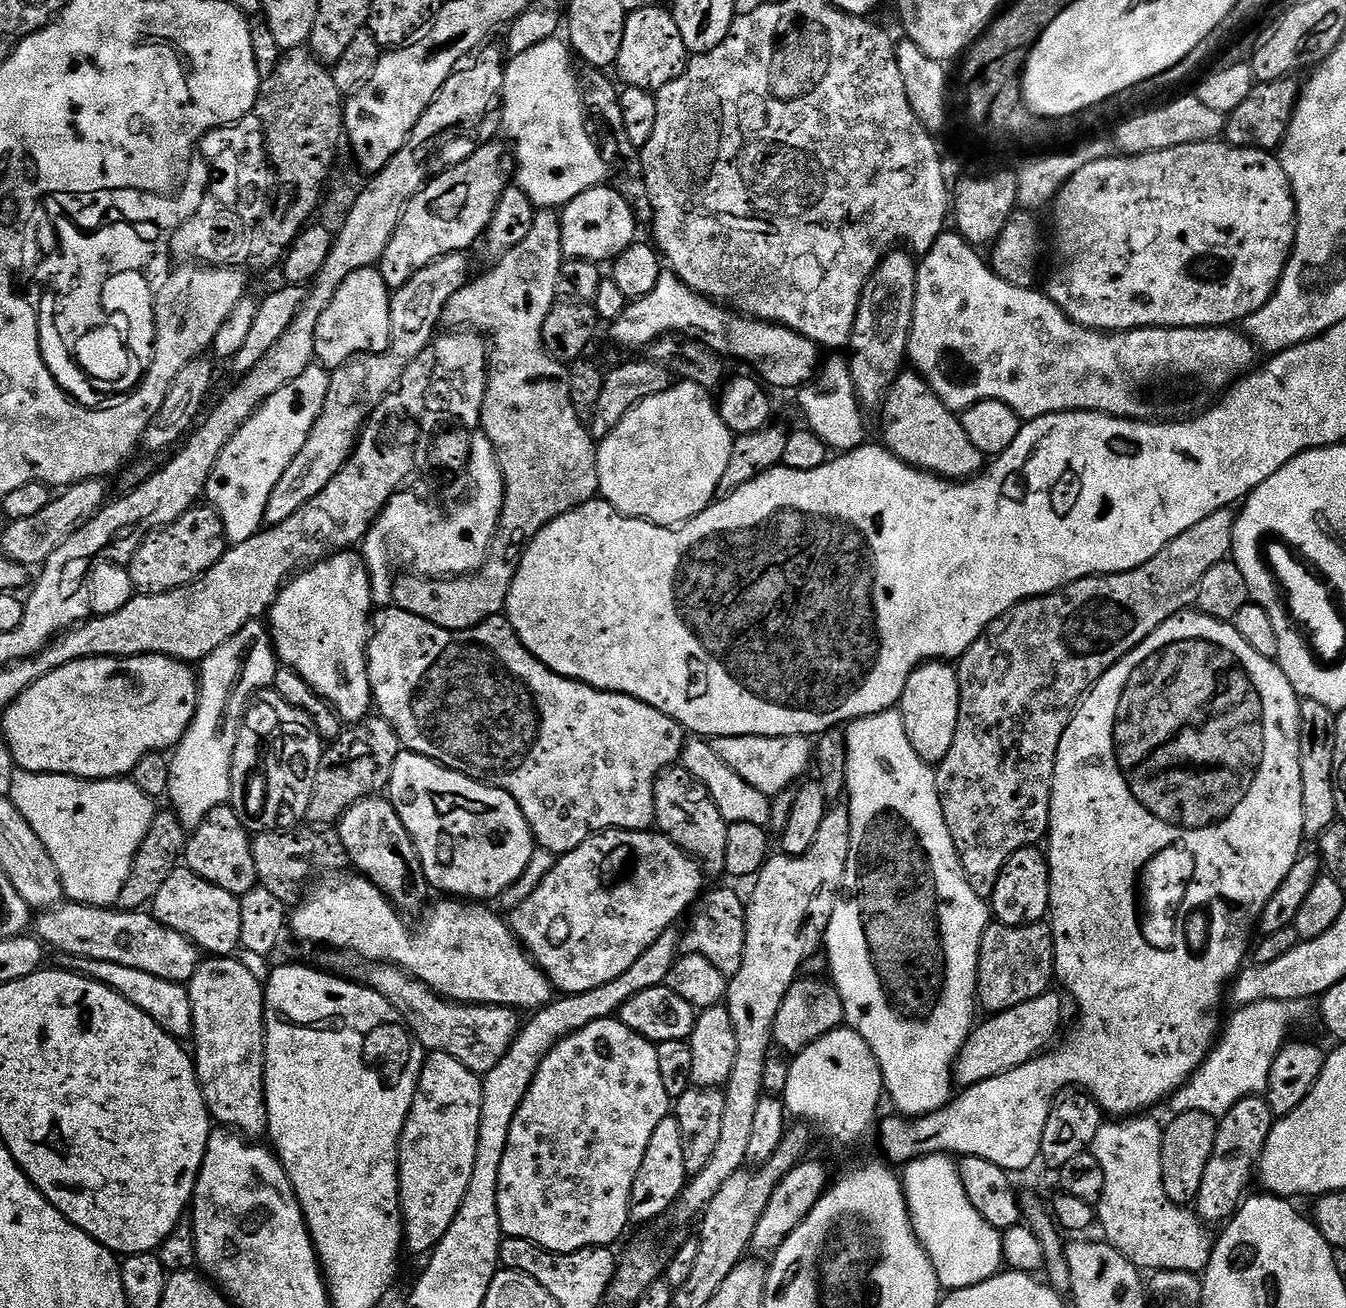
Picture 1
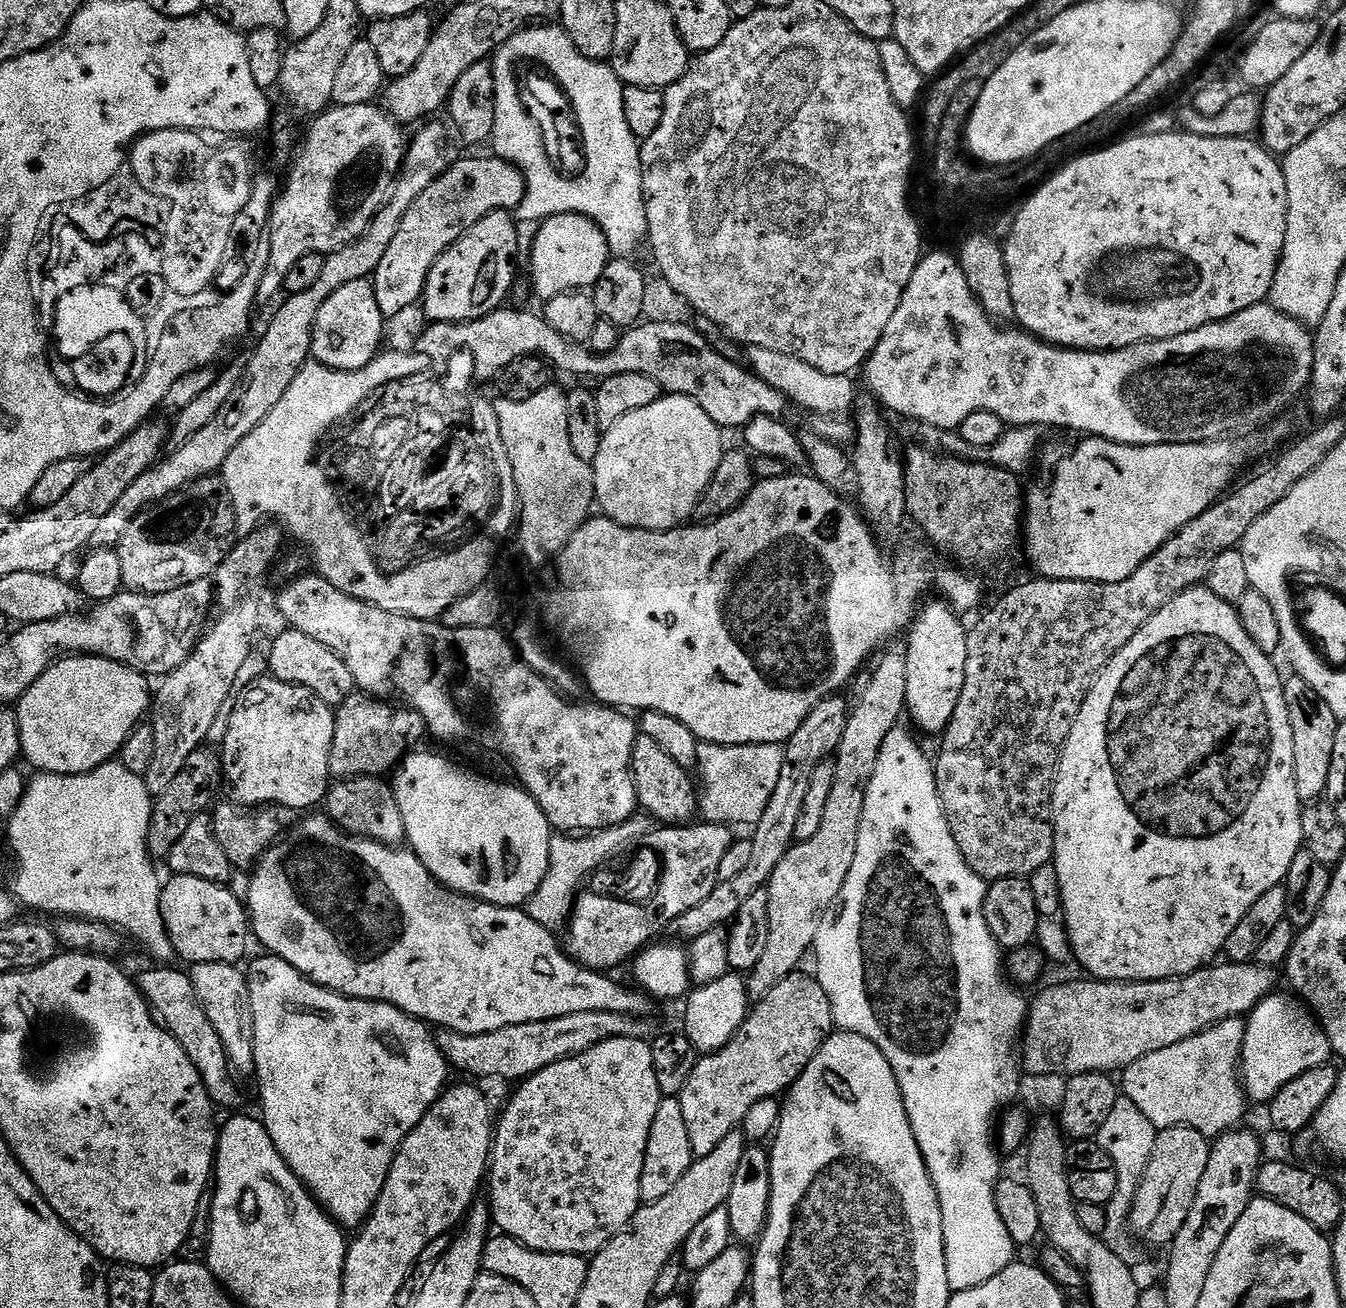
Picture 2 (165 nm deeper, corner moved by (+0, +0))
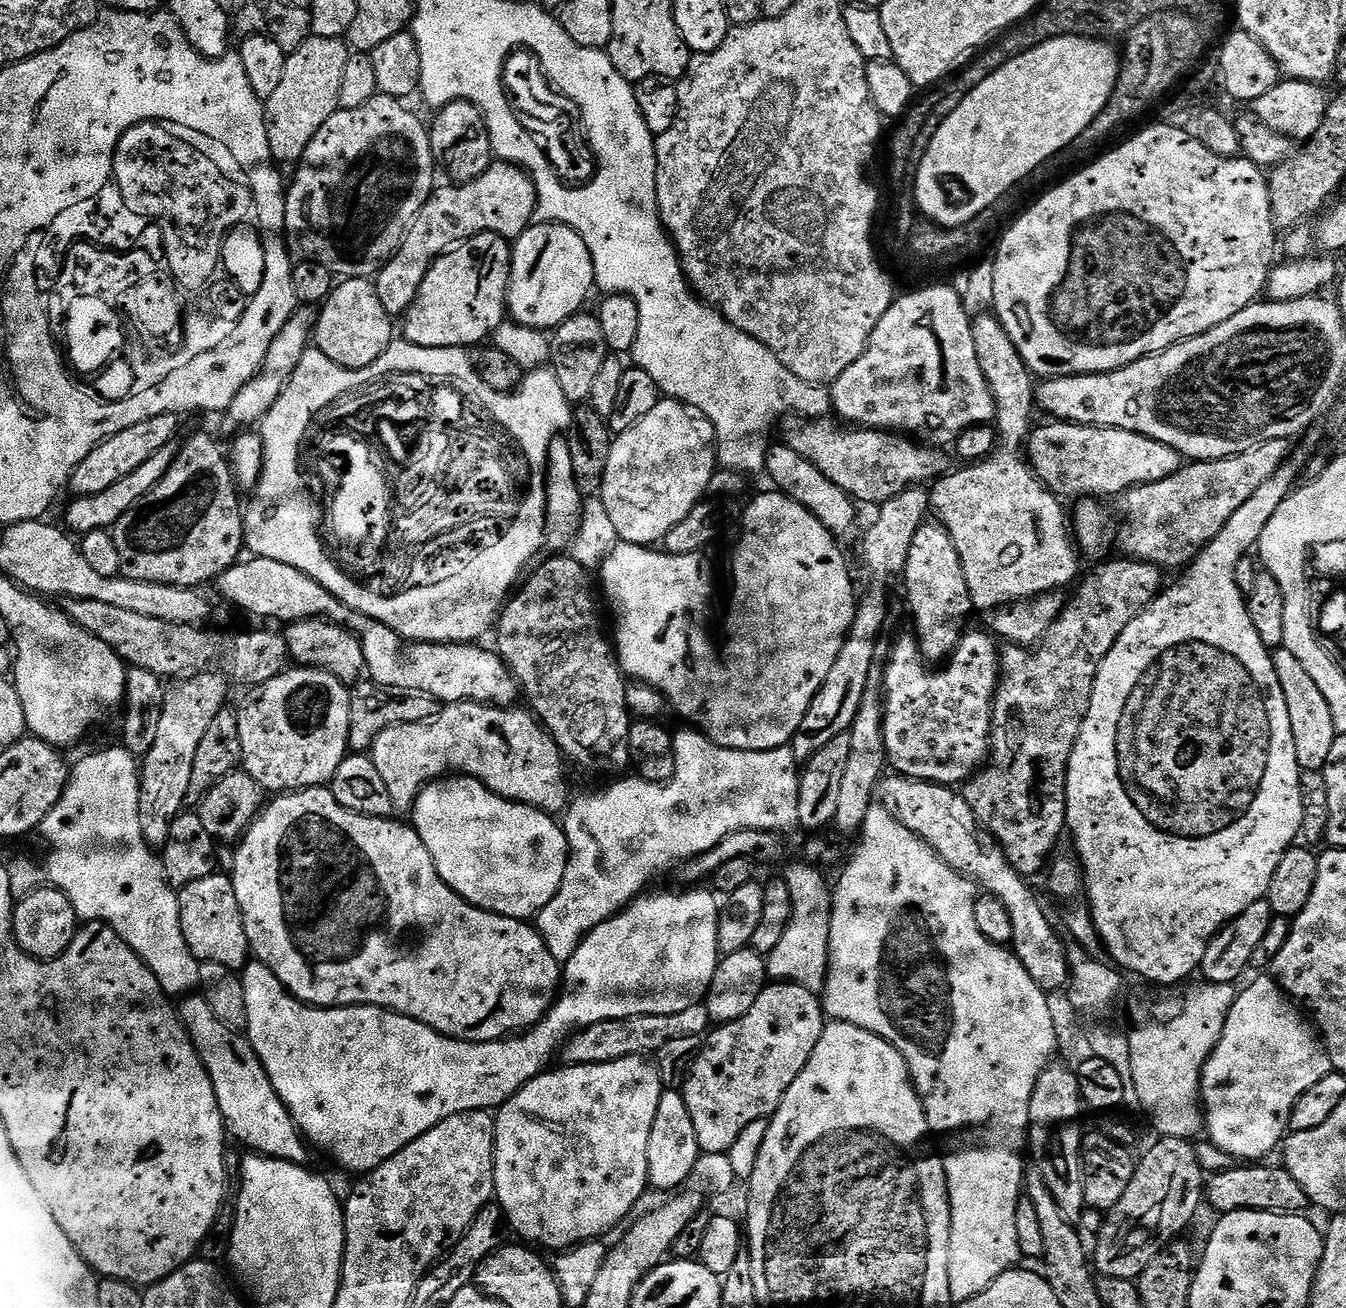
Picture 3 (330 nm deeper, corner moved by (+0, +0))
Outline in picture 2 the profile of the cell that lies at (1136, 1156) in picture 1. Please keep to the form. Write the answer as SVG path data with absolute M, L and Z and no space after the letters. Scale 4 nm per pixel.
M1123 1094L1117 1095L1113 1108L1110 1110L1106 1122L1102 1122L1100 1131L1096 1133L1094 1139L1097 1144L1110 1154L1114 1162L1114 1170L1118 1170L1118 1190L1114 1190L1114 1198L1106 1206L1108 1213L1108 1225L1106 1226L1102 1239L1118 1254L1118 1258L1125 1260L1130 1266L1136 1266L1140 1260L1140 1252L1137 1241L1130 1231L1130 1221L1132 1218L1132 1203L1138 1194L1138 1186L1146 1174L1146 1166L1150 1162L1150 1154L1154 1154L1154 1142L1158 1129L1130 1098Z

